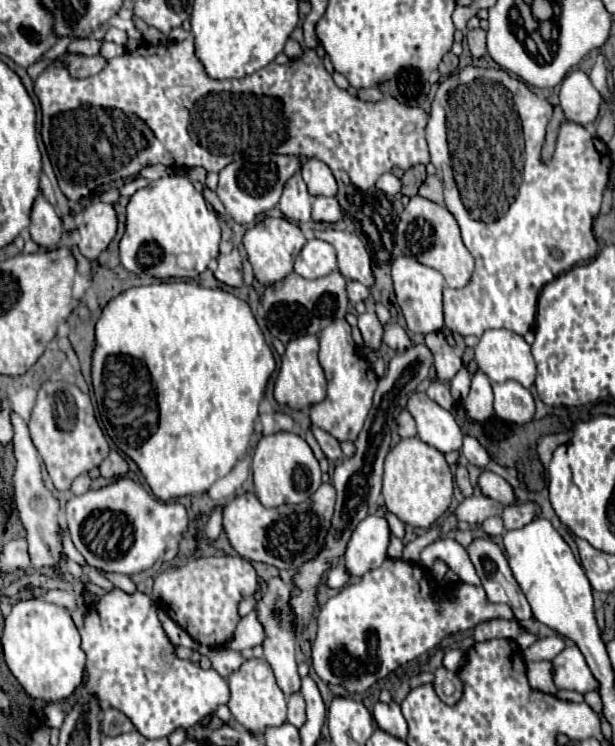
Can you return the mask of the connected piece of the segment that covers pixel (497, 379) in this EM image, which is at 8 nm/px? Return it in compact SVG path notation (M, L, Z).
M490 329L480 337L480 343L474 347L476 353L476 363L478 367L490 377L494 383L506 383L506 381L516 381L522 387L530 389L534 385L536 377L536 365L530 353L530 345L516 333L510 333L508 329Z

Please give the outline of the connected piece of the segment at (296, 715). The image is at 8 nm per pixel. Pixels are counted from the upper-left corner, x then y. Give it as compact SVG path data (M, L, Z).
M292 693L288 697L288 723L300 727L306 721L306 703L300 693Z

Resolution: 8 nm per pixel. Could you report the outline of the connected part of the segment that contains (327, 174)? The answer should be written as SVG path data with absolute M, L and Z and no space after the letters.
M308 159L302 165L302 177L312 195L336 195L336 179L324 161Z

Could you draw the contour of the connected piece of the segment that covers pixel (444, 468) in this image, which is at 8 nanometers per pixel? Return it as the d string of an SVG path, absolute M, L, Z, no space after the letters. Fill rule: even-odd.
M418 437L400 439L396 447L390 449L384 461L384 483L382 497L386 509L394 513L402 523L410 527L430 529L450 507L454 493L454 477L444 455L430 445L422 443Z

